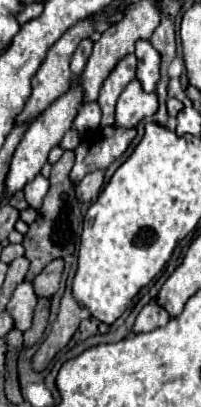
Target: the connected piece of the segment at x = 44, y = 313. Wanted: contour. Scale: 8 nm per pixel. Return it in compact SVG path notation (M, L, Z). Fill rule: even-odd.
M38 299L38 305L36 305L36 311L34 311L34 323L28 331L24 331L24 343L26 347L34 345L46 331L46 325L48 325L48 313L50 313L50 299Z

